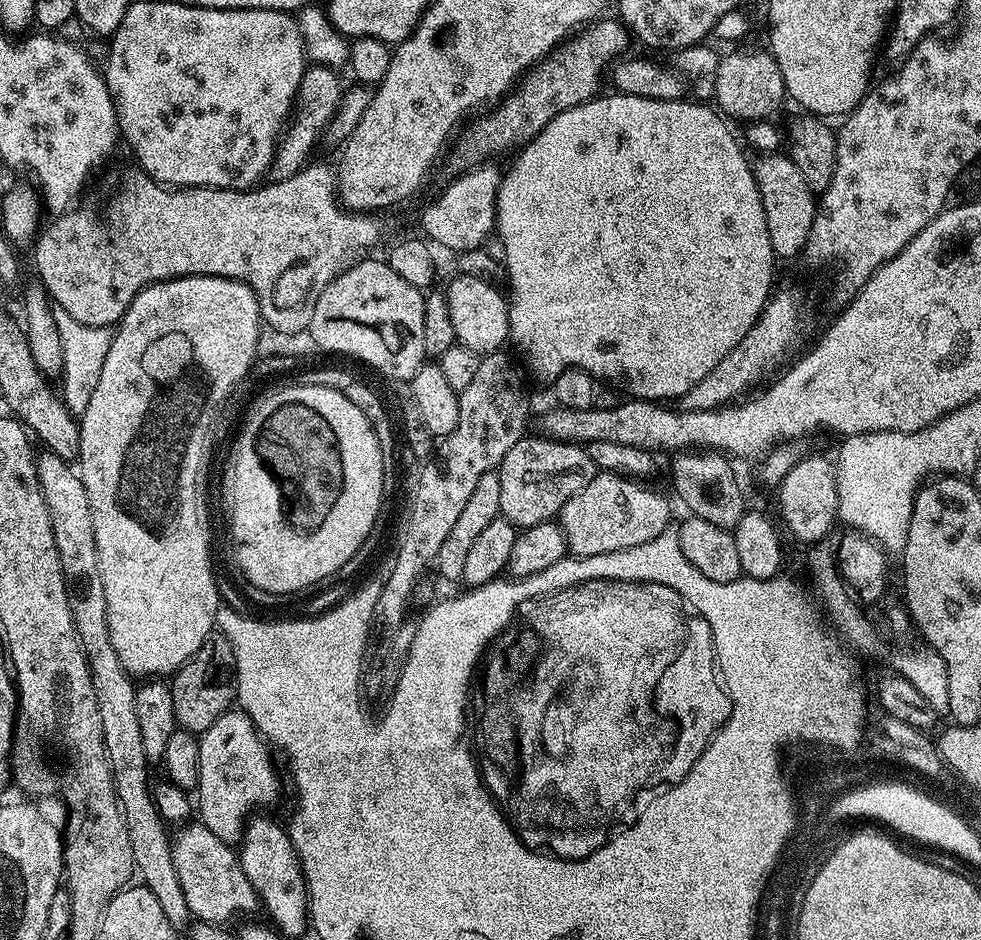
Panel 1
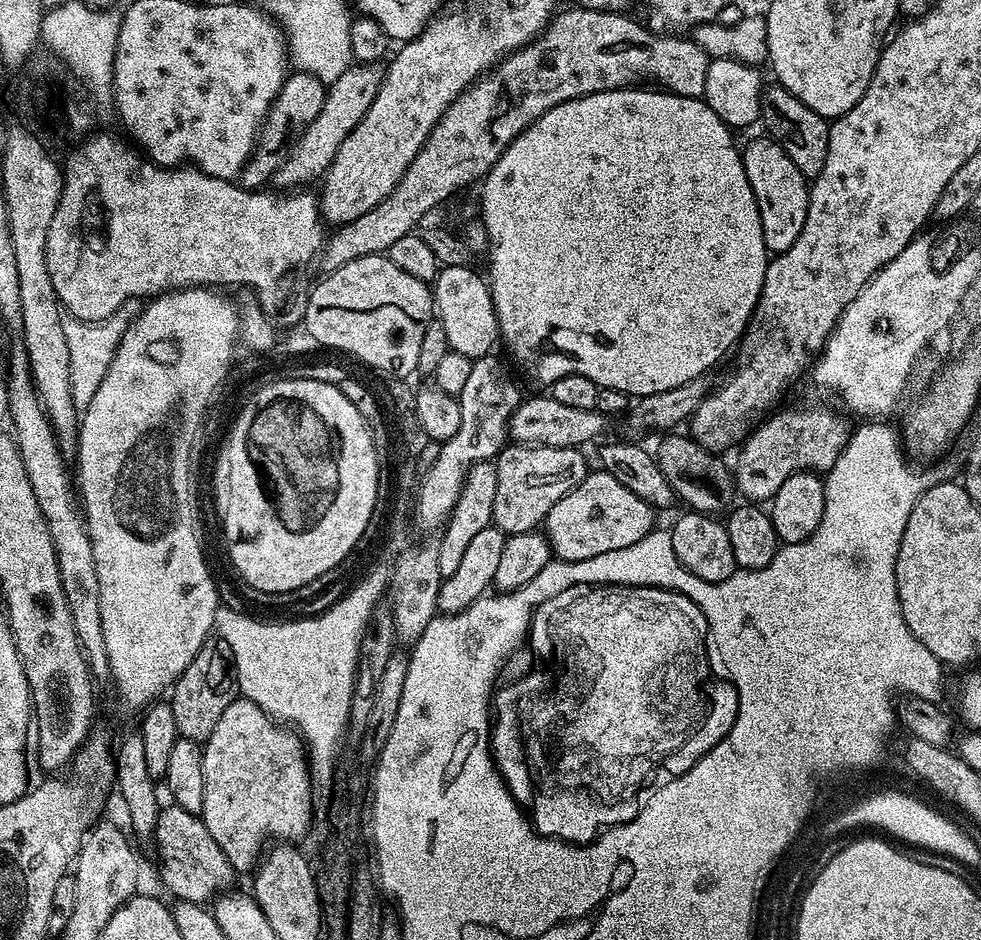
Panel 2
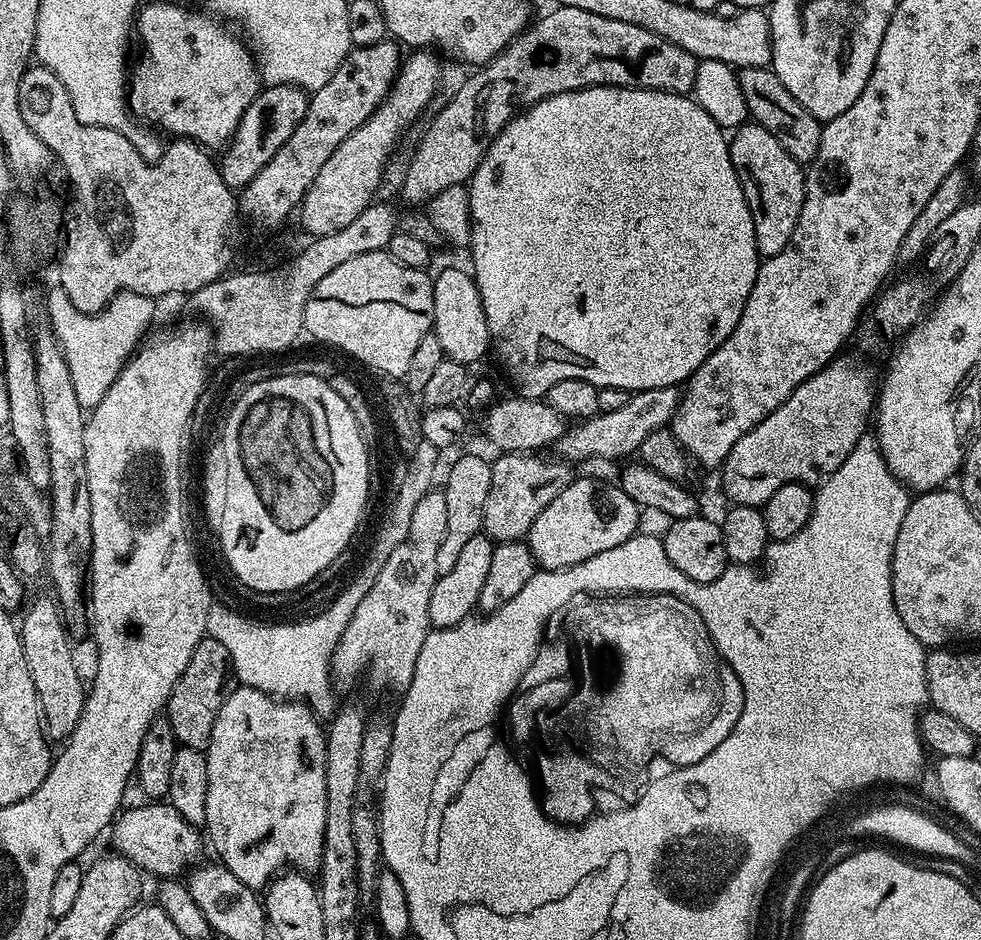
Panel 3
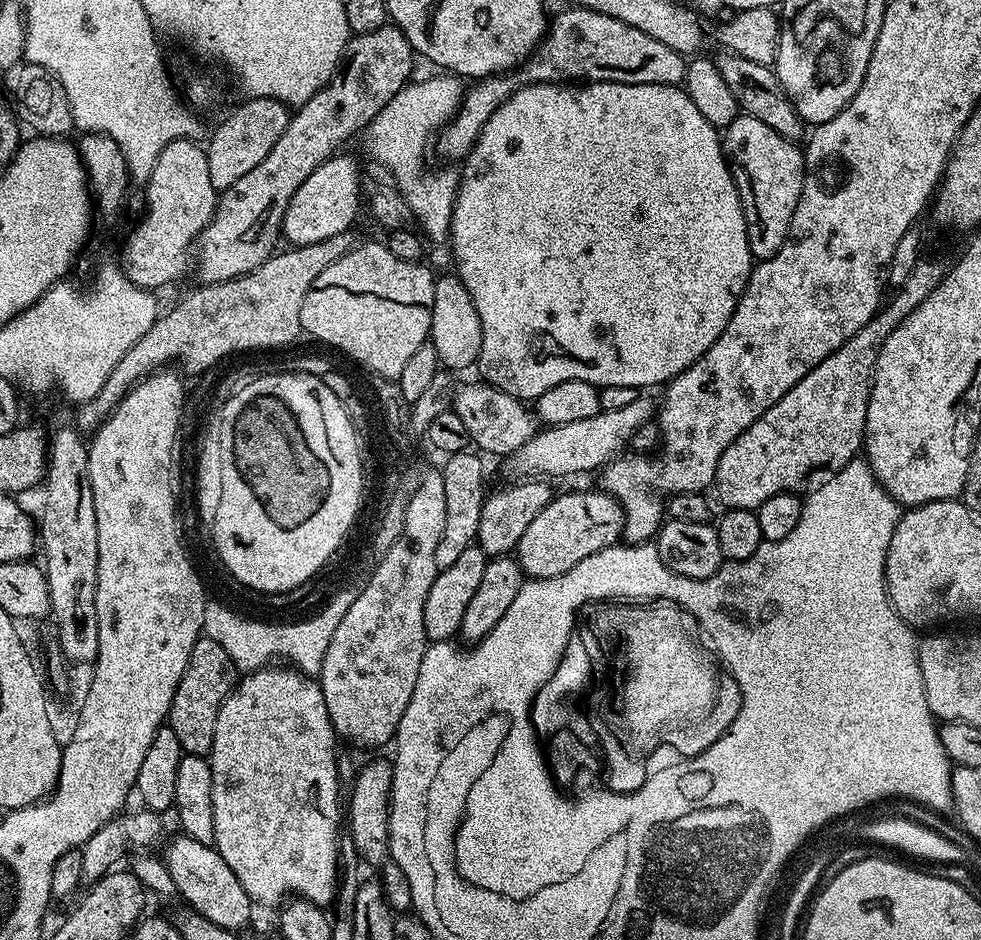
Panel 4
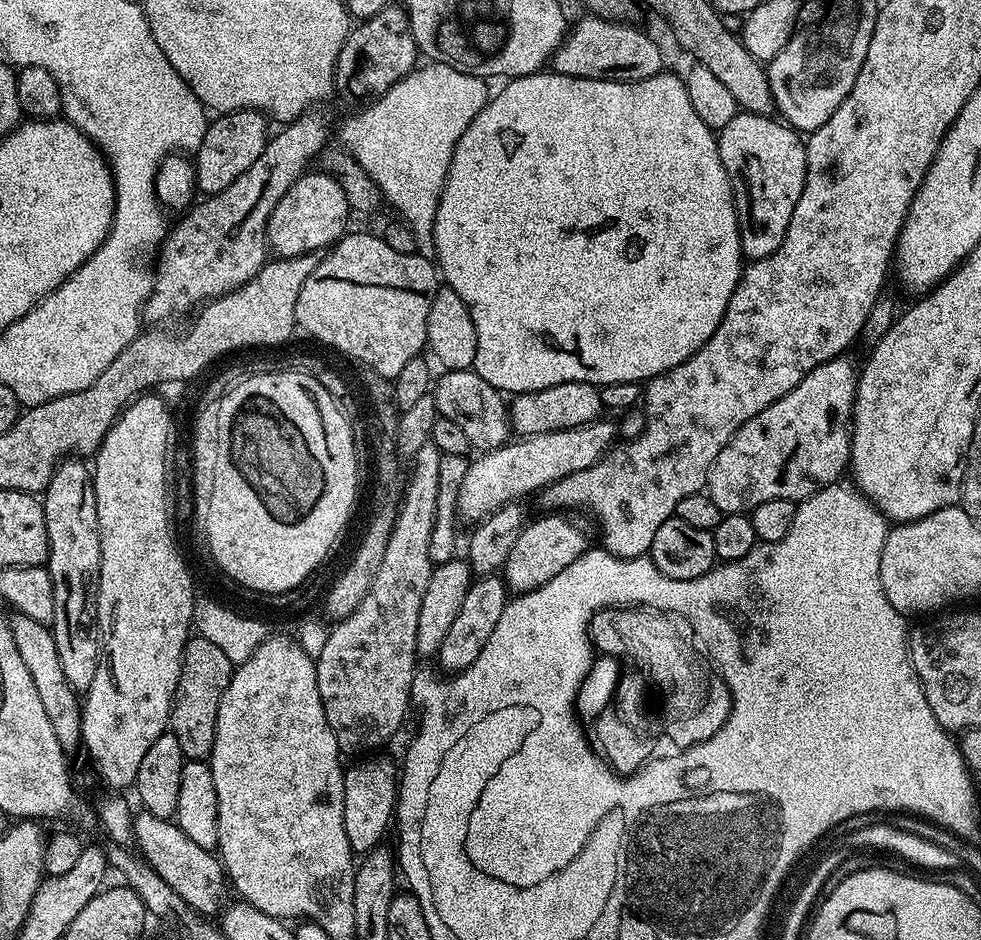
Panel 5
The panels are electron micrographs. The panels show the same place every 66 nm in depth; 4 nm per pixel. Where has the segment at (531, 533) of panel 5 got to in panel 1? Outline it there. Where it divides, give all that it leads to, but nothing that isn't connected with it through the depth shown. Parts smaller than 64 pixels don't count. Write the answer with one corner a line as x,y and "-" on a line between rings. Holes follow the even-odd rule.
597,471
594,478
590,478
590,482
586,482
586,486
582,486
582,490
578,490
578,494
574,494
574,498
570,498
570,502
566,502
566,506
562,506
558,517
558,523
564,537
568,543
568,552
574,556
589,556
590,554
610,554
614,550
626,550
630,546
642,546
642,542
650,542
650,538
658,538
658,534
662,534
662,530
666,530
670,526
668,520
672,516
672,508
668,505
668,500
656,488
647,488
647,483
641,482
639,479
630,476
619,476
618,474
610,474
609,472

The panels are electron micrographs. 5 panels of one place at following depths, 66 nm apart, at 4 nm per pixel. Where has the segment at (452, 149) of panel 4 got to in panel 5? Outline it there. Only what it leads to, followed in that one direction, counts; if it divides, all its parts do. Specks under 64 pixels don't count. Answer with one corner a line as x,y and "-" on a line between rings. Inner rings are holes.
584,14
580,21
573,23
568,29
568,35
558,46
550,61
551,71
560,72
563,76
577,76
591,80
641,80
665,71
664,56
660,48
644,32
631,28
628,22
603,20
600,16

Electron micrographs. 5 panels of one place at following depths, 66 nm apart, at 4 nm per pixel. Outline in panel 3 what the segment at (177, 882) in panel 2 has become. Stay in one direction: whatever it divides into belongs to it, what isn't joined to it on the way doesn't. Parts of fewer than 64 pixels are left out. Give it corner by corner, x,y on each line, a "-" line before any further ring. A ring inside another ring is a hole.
143,803
137,808
125,807
117,815
110,828
112,844
116,847
113,849
145,873
153,872
156,878
176,878
180,876
179,872
187,873
190,866
201,859
200,851
206,848
201,829
186,822
170,803

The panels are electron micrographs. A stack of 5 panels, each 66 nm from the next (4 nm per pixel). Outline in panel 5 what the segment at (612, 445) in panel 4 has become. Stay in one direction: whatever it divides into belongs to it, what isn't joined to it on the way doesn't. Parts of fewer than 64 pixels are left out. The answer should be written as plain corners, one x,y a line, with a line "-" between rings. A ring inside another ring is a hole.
601,418
593,424
583,424
577,428
516,438
500,448
477,455
477,460
469,463
466,478
462,480
462,490
458,494
459,515
471,522
485,520
503,504
523,501
523,496
531,492
539,493
578,470
586,470
597,464
613,447
617,436
617,425

